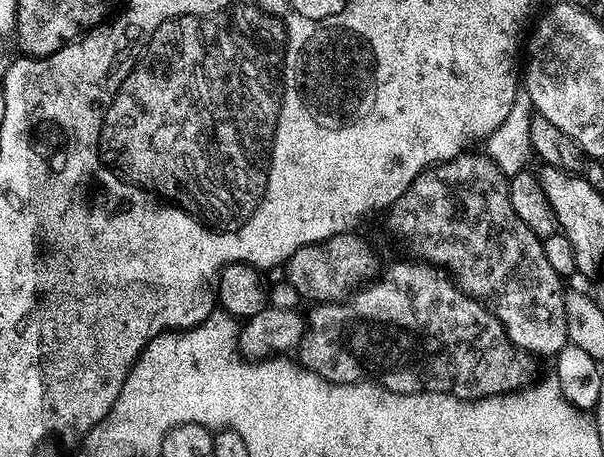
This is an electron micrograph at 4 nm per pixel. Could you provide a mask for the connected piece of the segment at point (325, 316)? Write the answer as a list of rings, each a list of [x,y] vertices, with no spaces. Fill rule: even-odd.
[[[409,262],[394,263],[387,271],[385,268],[377,281],[355,291],[348,301],[315,306],[308,321],[308,332],[300,344],[301,362],[339,385],[357,384],[378,367],[377,382],[401,395],[435,391],[457,399],[483,399],[521,391],[527,386],[532,376],[526,371],[514,371],[515,345],[493,311],[485,303],[465,295],[453,279],[434,264]]]

